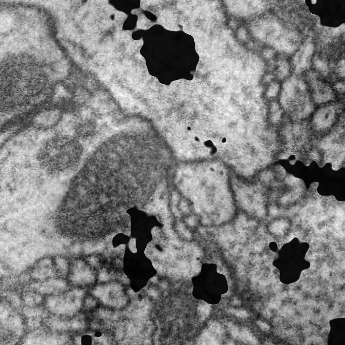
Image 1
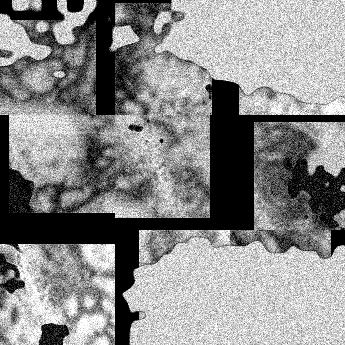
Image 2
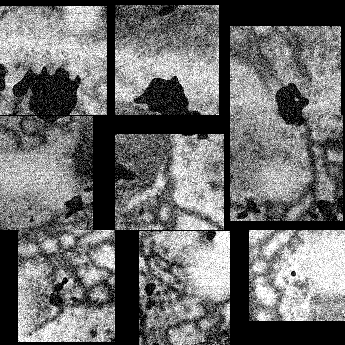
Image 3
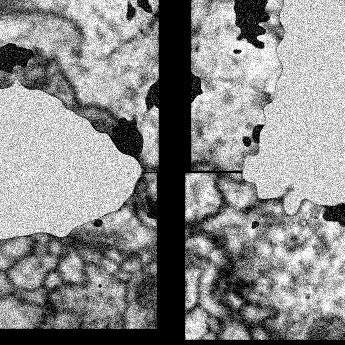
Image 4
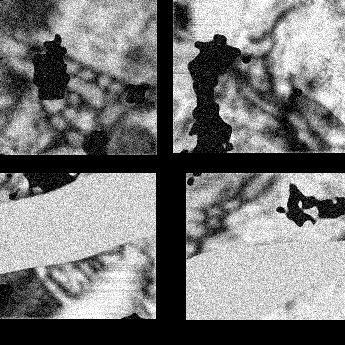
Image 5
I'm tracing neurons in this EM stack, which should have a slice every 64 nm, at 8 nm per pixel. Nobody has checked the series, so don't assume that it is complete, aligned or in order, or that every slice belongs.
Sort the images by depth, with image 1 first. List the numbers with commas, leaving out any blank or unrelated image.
1, 4, 2, 5, 3

